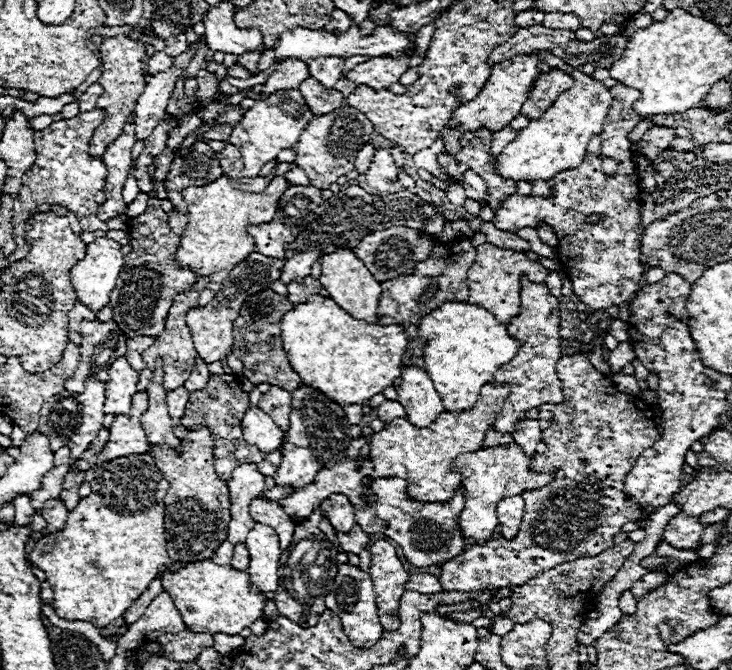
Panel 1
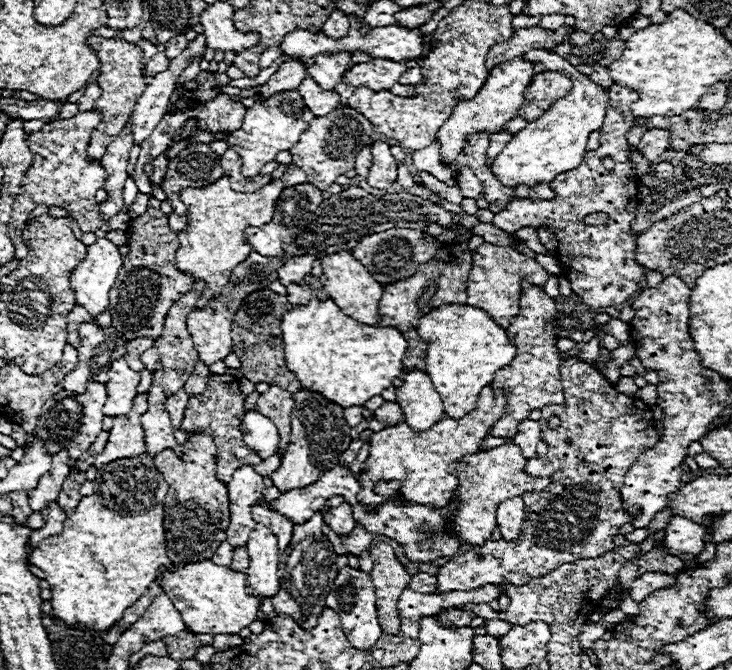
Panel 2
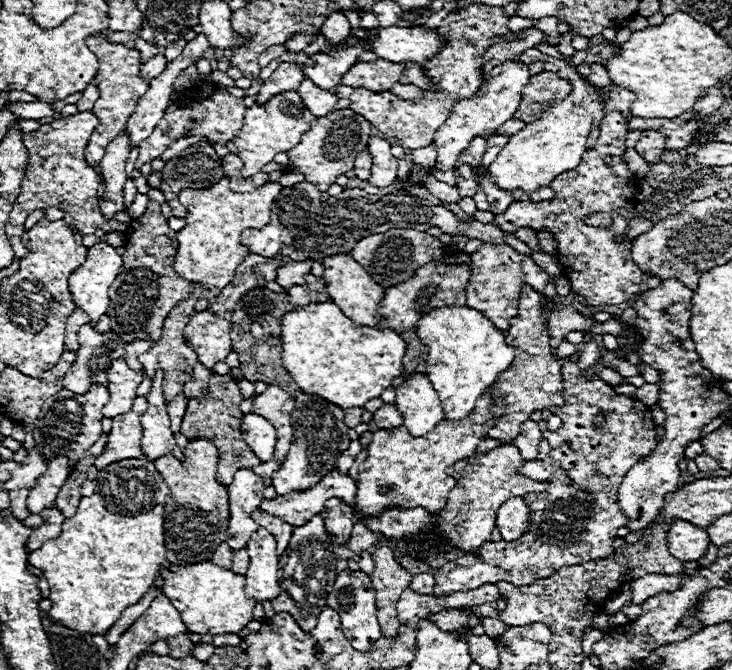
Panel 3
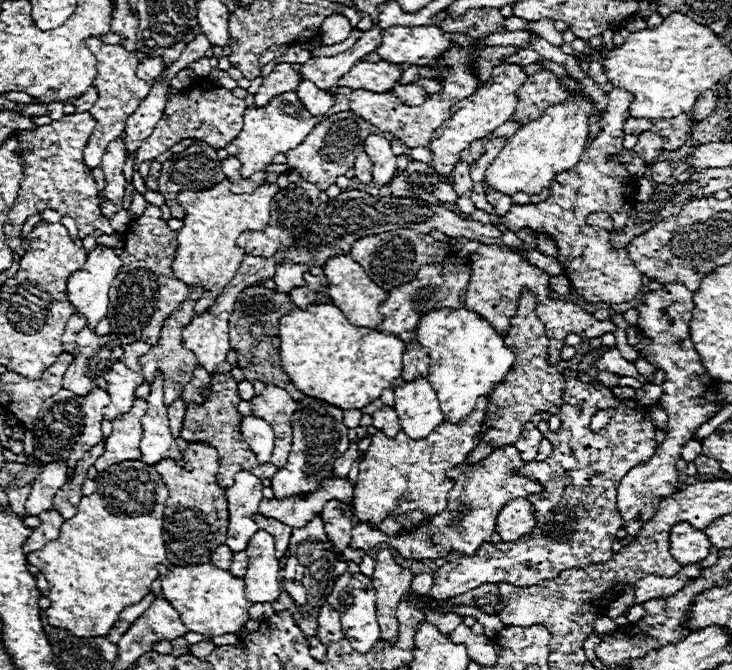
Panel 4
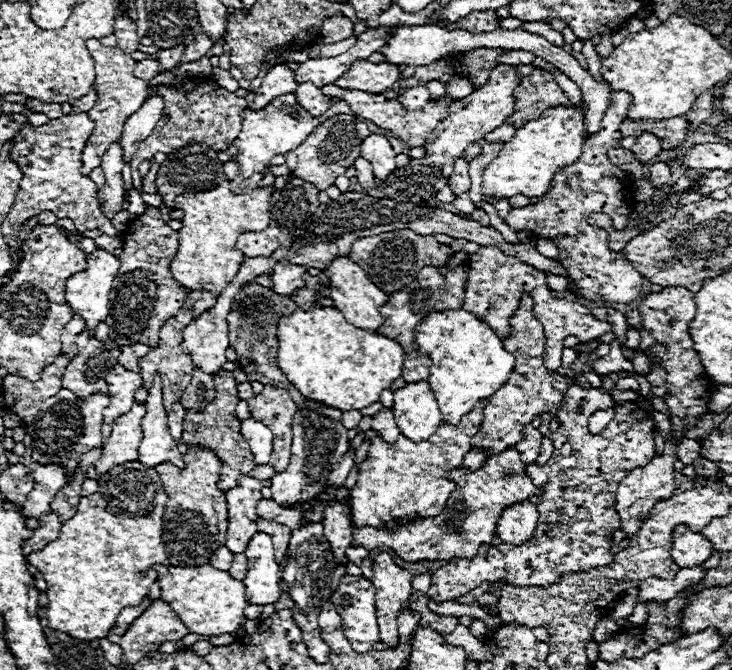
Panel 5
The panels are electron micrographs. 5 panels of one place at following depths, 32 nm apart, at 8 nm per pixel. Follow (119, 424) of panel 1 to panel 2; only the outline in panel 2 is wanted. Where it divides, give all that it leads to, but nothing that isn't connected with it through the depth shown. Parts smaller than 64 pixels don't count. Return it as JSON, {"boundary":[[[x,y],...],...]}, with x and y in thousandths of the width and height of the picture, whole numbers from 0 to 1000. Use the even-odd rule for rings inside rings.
{"boundary":[[[199,588],[183,591],[180,612],[172,621],[158,621],[156,636],[150,642],[150,654],[139,678],[131,681],[128,696],[139,699],[142,693],[150,693],[164,684],[191,681],[199,675],[197,669],[197,642],[191,636],[191,621],[199,615],[202,597]]]}

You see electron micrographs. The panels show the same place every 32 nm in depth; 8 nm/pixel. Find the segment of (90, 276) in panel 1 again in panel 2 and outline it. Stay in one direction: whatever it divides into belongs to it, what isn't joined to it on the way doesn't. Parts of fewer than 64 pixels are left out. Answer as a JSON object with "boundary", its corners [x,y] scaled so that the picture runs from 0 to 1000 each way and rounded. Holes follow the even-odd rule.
{"boundary":[[[134,355],[131,364],[120,367],[117,388],[96,409],[96,430],[104,454],[117,460],[128,478],[148,460],[148,436],[164,400],[167,379],[161,367],[145,355]]]}

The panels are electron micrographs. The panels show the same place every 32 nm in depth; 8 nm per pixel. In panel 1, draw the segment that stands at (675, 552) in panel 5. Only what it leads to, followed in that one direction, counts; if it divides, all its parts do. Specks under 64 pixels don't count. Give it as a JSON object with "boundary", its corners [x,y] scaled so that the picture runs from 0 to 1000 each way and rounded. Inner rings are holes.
{"boundary":[[[923,767],[913,779],[904,806],[923,821],[956,821],[959,797],[962,797],[962,782],[937,767]]]}

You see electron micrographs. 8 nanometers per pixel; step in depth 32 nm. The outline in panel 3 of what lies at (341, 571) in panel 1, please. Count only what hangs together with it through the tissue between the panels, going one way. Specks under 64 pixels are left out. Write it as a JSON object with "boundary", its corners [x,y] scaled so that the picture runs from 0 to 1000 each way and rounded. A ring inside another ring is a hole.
{"boundary":[[[470,851],[462,857],[459,863],[459,872],[456,872],[456,881],[448,887],[445,893],[445,901],[456,910],[462,910],[464,922],[467,922],[467,940],[473,946],[473,952],[478,955],[481,967],[489,970],[489,973],[503,973],[511,958],[522,949],[519,946],[519,931],[514,925],[514,896],[511,896],[511,875],[508,875],[508,866],[503,857],[497,854],[478,854],[478,851]]]}

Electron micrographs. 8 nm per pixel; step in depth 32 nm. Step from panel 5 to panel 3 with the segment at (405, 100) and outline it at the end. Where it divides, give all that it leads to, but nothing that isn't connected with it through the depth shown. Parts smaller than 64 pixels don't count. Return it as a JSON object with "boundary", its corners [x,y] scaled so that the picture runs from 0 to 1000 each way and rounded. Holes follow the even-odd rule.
{"boundary":[[[541,125],[533,137],[538,137],[544,146],[549,146],[549,149],[560,149],[560,152],[571,152],[571,149],[577,146],[577,134],[574,134],[571,128],[566,128],[566,125],[555,125],[555,128]]]}

